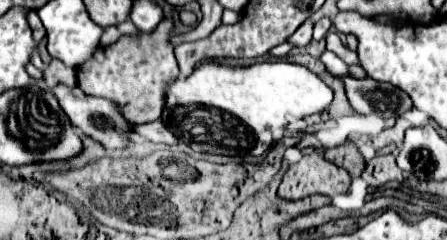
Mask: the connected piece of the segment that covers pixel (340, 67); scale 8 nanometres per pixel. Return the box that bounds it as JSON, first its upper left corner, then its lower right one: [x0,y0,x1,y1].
[320,51,348,75]

